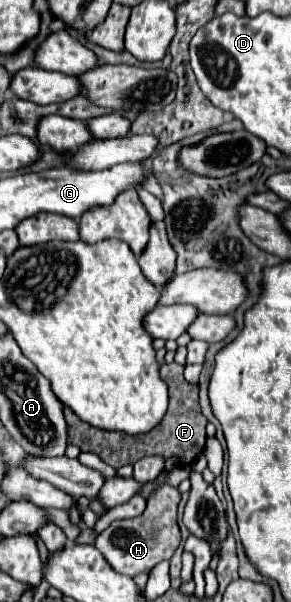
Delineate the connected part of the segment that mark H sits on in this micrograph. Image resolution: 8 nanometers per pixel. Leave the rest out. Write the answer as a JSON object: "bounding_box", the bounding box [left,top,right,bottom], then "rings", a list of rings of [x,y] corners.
{"bounding_box":[95,484,181,576],"rings":[[[159,484],[153,490],[153,498],[147,500],[147,510],[131,520],[115,520],[103,530],[95,546],[111,564],[111,568],[125,576],[137,576],[141,572],[149,572],[157,562],[169,560],[181,542],[181,532],[177,526],[177,506],[181,502],[181,494],[171,484]]]}

